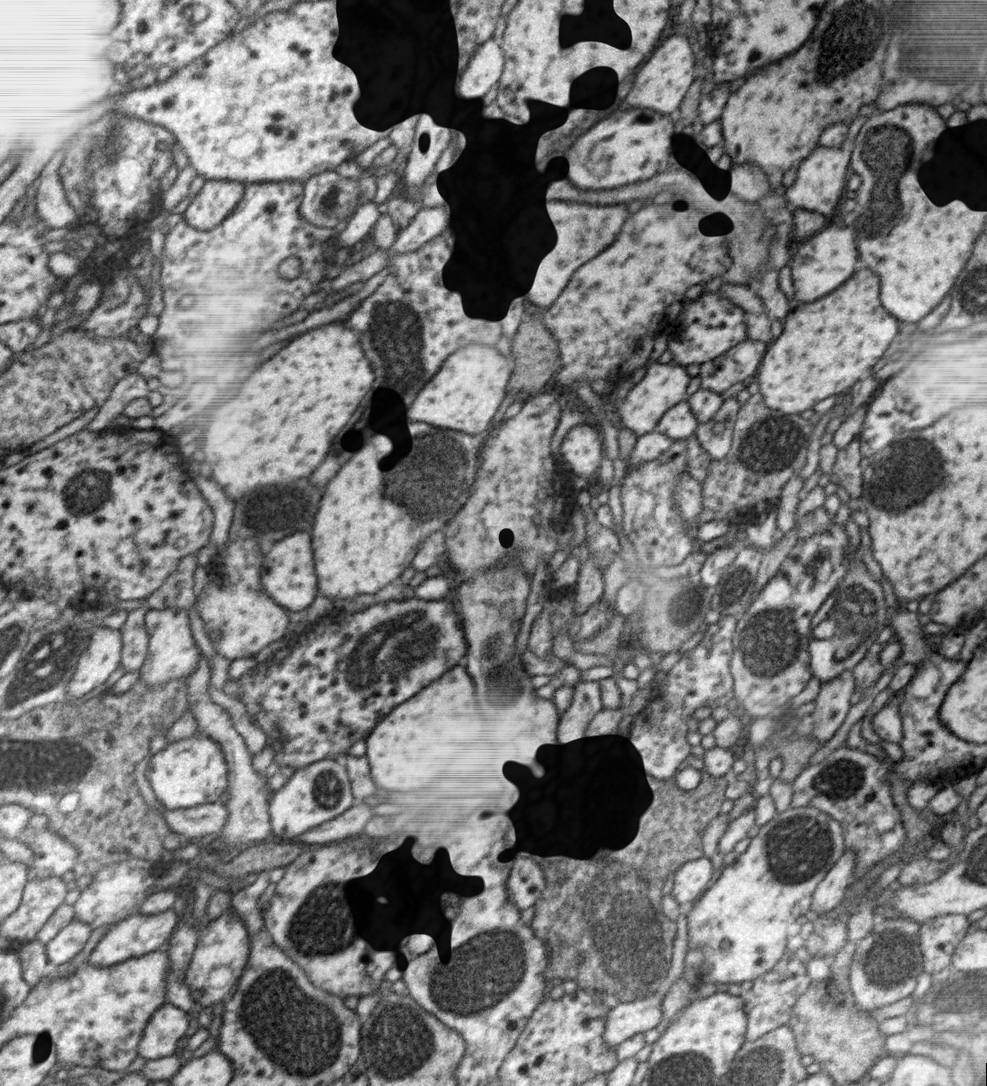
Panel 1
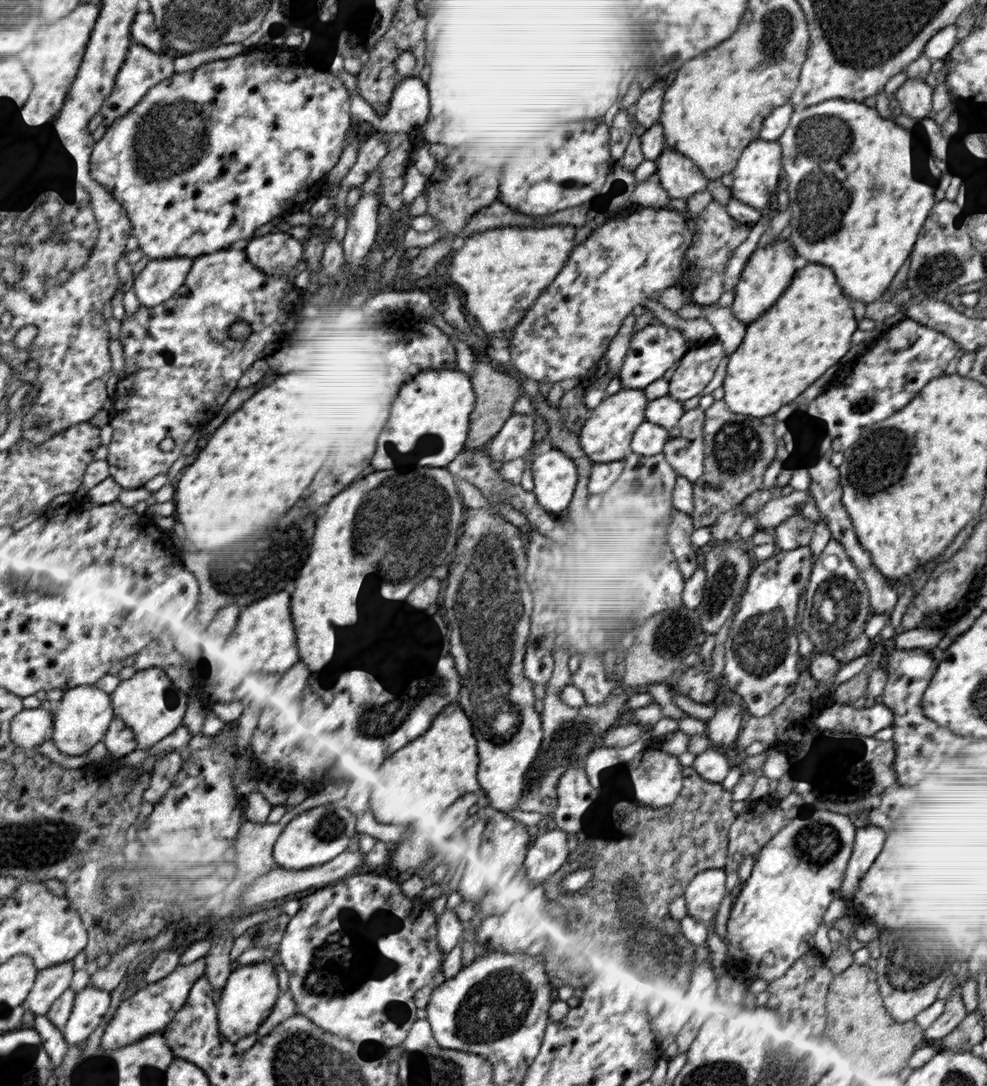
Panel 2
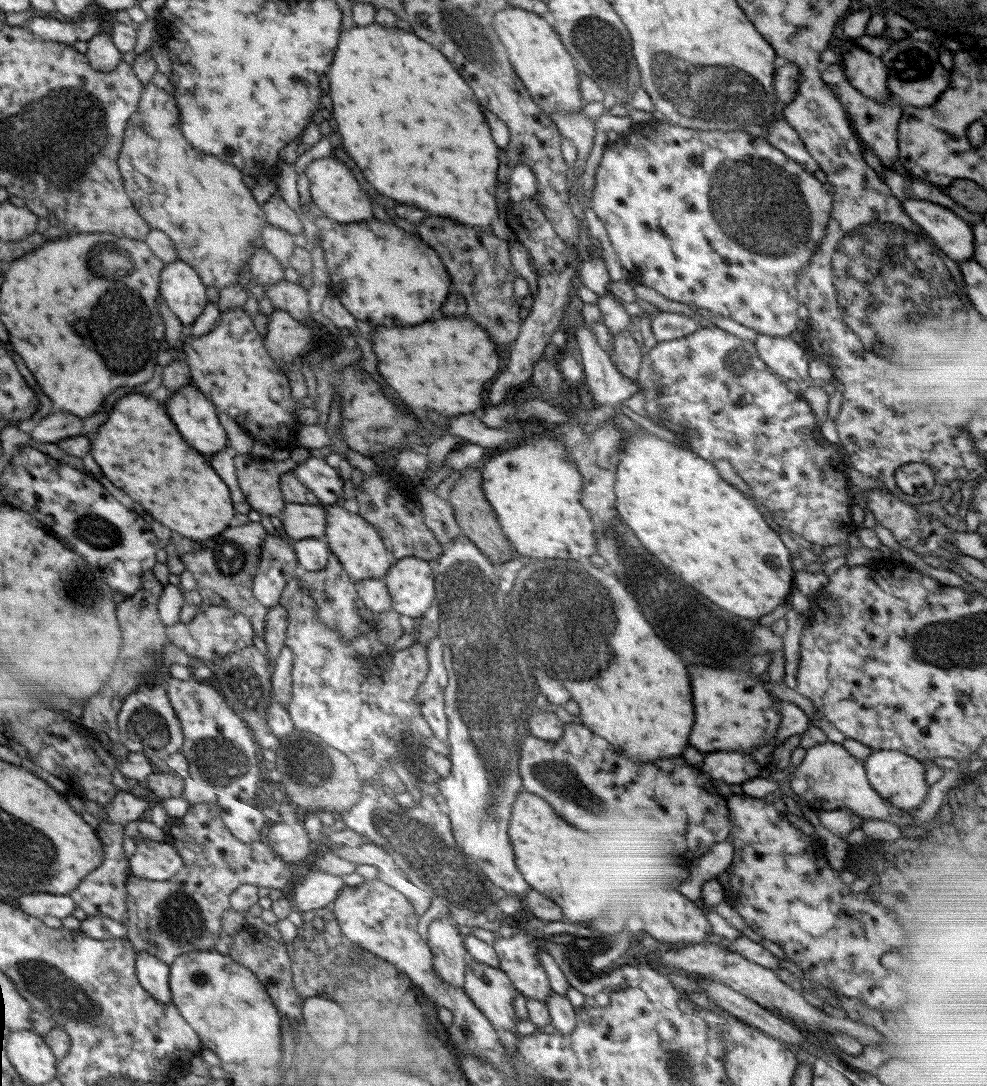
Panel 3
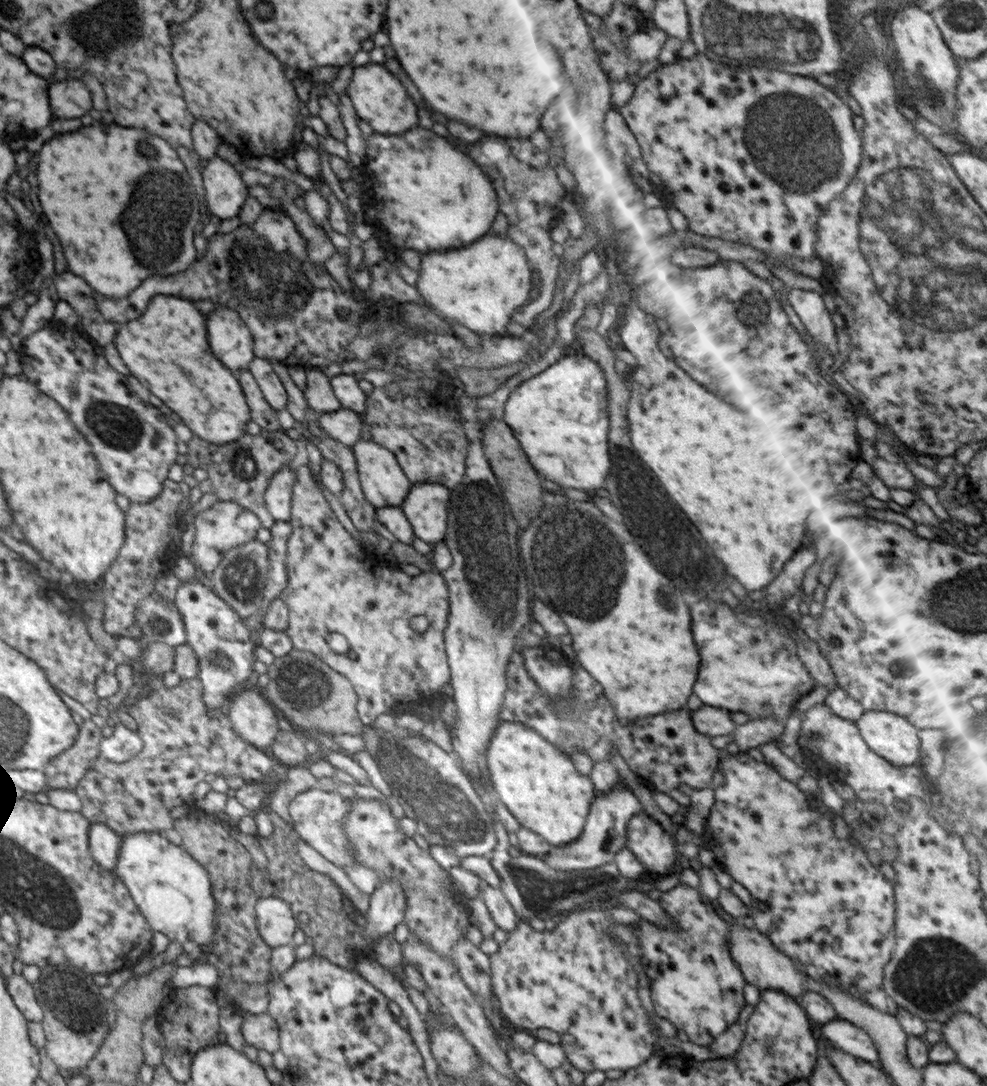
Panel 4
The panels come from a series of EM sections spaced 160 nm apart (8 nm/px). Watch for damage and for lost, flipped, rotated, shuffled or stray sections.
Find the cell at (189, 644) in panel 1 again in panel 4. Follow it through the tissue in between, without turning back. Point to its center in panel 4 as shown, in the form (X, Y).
(950, 957)

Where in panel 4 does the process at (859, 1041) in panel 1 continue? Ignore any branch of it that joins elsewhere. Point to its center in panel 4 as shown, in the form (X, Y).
(121, 1059)

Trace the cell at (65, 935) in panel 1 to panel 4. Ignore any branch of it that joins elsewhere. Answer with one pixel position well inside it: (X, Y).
(843, 1035)

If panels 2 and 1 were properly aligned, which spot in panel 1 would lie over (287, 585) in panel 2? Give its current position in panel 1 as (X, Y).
(303, 530)

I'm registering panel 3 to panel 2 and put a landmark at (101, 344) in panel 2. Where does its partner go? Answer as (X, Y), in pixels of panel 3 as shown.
(848, 406)

